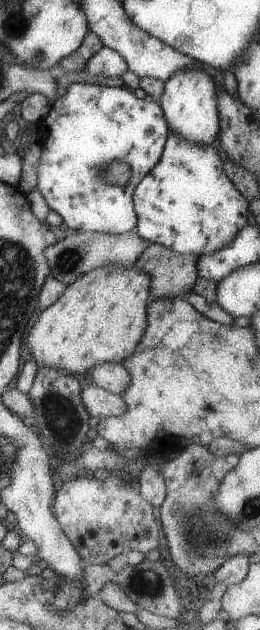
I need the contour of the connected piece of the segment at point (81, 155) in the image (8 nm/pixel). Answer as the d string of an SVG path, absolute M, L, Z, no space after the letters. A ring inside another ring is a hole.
M72 83L69 88L66 88L67 92L65 95L57 97L55 102L51 103L49 112L41 119L41 126L43 126L43 148L38 166L38 183L36 189L41 192L43 198L46 200L48 207L51 210L55 210L57 214L62 216L64 220L63 225L69 232L76 231L89 231L98 233L109 233L109 234L121 234L127 231L135 230L137 224L136 210L132 199L134 188L139 184L139 181L159 162L161 158L164 146L167 143L167 137L169 132L167 121L163 116L163 111L158 100L151 98L137 98L135 93L128 87L106 87L101 85L94 85L90 83ZM113 159L119 159L125 161L132 170L132 177L130 181L125 185L110 185L103 181L99 176L98 172L102 171L108 162Z

